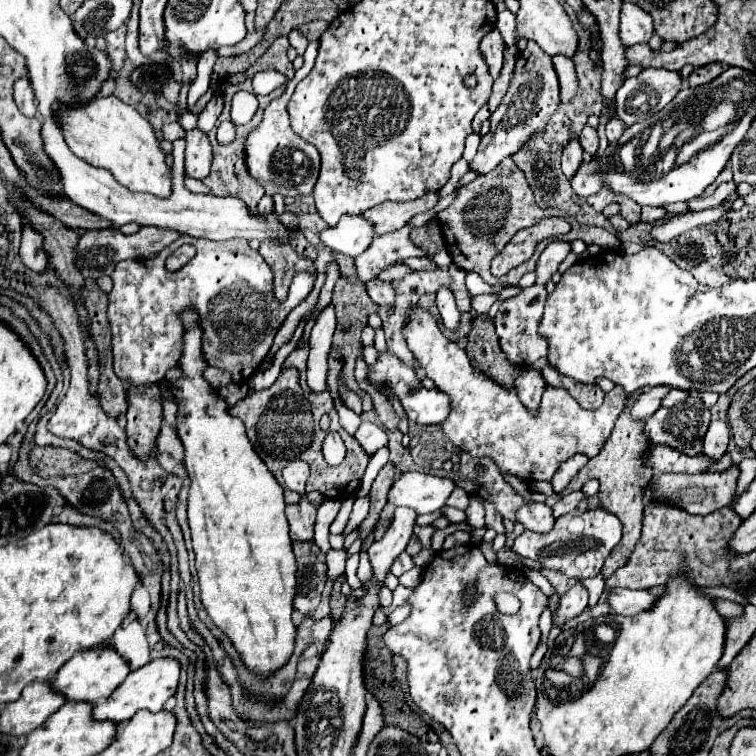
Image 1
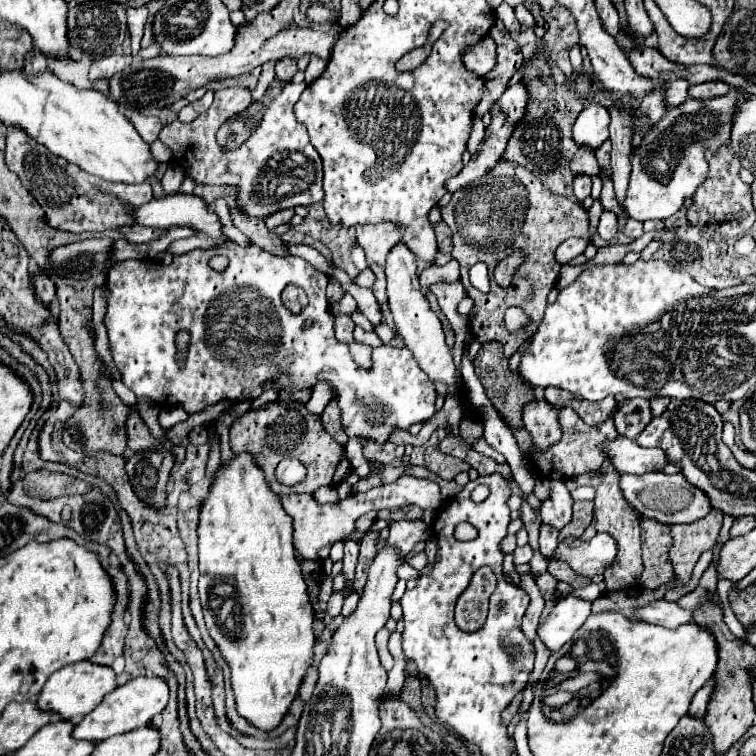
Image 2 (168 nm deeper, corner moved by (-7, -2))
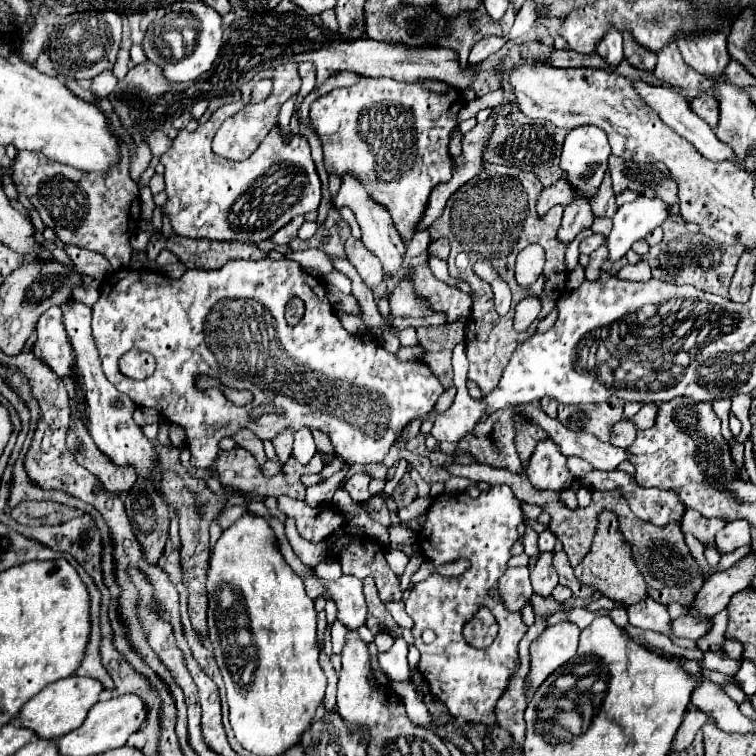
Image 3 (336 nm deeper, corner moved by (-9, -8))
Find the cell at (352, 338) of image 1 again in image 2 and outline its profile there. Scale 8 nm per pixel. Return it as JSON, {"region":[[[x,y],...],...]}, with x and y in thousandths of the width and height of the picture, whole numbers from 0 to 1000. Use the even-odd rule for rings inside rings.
{"region":[[[439,528],[439,533],[429,541],[429,546],[426,546],[426,562],[429,562],[429,567],[431,567],[447,586],[458,589],[460,575],[458,575],[458,570],[452,567],[450,538],[447,538],[447,530],[444,530],[444,528]]]}

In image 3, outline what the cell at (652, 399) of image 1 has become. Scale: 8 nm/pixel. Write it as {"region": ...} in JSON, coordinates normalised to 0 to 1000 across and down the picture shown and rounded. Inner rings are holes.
{"region":[[[823,554],[817,562],[812,562],[807,586],[810,586],[812,591],[831,594],[831,589],[839,583],[839,578],[841,578],[841,567],[839,567],[839,562],[836,562],[831,554]]]}

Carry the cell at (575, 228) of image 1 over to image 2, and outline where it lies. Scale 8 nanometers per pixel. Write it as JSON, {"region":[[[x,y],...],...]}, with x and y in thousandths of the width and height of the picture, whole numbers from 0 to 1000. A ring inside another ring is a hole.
{"region":[[[661,213],[646,231],[611,247],[585,276],[587,295],[598,303],[601,329],[598,340],[608,348],[608,369],[616,388],[627,396],[627,409],[622,414],[624,443],[635,451],[659,451],[667,456],[667,470],[677,472],[688,456],[688,443],[677,443],[667,433],[667,411],[672,406],[698,406],[706,427],[698,438],[709,438],[722,409],[722,393],[735,374],[741,351],[733,343],[735,327],[751,313],[780,316],[780,292],[778,282],[759,266],[733,258],[717,247],[717,242],[696,224],[675,213]],[[680,327],[696,329],[696,345],[683,358],[677,377],[664,382],[656,377],[653,366],[648,369],[648,385],[635,388],[619,366],[619,356],[632,345],[643,348],[646,361],[656,348],[669,340]]]}

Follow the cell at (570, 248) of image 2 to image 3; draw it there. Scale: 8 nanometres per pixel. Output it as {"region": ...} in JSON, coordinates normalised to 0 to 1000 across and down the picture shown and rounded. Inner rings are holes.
{"region":[[[780,311],[780,313],[775,313],[775,316],[770,316],[770,319],[767,319],[767,335],[780,337],[780,335],[783,335],[783,332],[788,332],[799,319],[802,319],[802,313],[799,313],[799,311]]]}

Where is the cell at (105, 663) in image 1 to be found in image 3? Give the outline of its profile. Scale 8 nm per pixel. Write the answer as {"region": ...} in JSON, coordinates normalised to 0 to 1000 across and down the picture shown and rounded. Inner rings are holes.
{"region":[[[93,893],[82,901],[74,901],[71,906],[63,906],[56,911],[56,917],[45,919],[24,943],[24,954],[29,962],[45,967],[53,978],[71,978],[77,980],[87,970],[103,964],[108,954],[114,951],[116,938],[130,927],[130,919],[135,914],[135,903],[119,896],[103,896]]]}

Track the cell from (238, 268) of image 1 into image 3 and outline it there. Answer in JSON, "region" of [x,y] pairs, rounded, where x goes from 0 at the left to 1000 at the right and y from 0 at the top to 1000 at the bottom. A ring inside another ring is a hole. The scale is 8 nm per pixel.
{"region":[[[349,343],[349,345],[304,345],[288,358],[259,358],[249,356],[238,369],[214,366],[212,361],[185,356],[159,356],[140,366],[132,380],[132,396],[124,401],[122,417],[122,440],[127,448],[127,459],[135,472],[135,488],[143,504],[161,520],[167,520],[183,538],[206,541],[222,557],[246,567],[246,591],[251,594],[251,615],[254,618],[280,618],[286,604],[291,602],[291,583],[296,578],[310,578],[317,567],[331,567],[344,583],[360,583],[368,573],[397,565],[407,565],[410,570],[423,567],[437,578],[437,586],[444,602],[460,615],[476,612],[503,612],[513,594],[524,586],[529,570],[550,552],[563,549],[574,541],[579,525],[585,522],[585,507],[571,496],[561,478],[529,478],[524,470],[513,467],[503,451],[484,440],[460,440],[447,419],[439,411],[437,398],[429,388],[429,372],[413,366],[399,358],[394,348],[370,343]],[[384,396],[399,396],[405,414],[399,417],[394,430],[381,430],[376,435],[376,459],[370,456],[370,414],[376,414],[378,401]],[[349,419],[365,419],[360,425],[360,435],[349,448]],[[328,459],[331,478],[360,480],[370,478],[376,470],[378,483],[392,478],[392,493],[386,493],[386,483],[381,483],[381,499],[362,499],[362,507],[349,507],[349,499],[328,499]],[[172,462],[196,464],[206,472],[206,491],[201,499],[190,504],[175,504],[156,491],[156,472]],[[259,467],[265,478],[259,480]],[[415,478],[415,485],[399,485],[399,480]],[[259,493],[272,493],[288,501],[296,512],[304,515],[328,515],[336,522],[336,530],[325,538],[312,538],[302,530],[302,546],[296,557],[296,520],[291,512],[280,512],[272,517],[262,517],[257,512]],[[392,496],[392,499],[389,499]],[[402,496],[402,499],[399,499]],[[339,536],[370,536],[378,549],[347,549],[344,557],[331,560],[328,546]]]}

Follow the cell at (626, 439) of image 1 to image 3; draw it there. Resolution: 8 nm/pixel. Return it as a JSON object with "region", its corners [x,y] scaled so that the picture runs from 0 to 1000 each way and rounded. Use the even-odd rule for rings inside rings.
{"region":[[[807,676],[796,679],[783,726],[772,737],[770,747],[765,747],[759,753],[759,761],[770,774],[778,774],[786,782],[796,784],[799,790],[823,798],[828,806],[833,800],[854,795],[854,790],[857,790],[854,774],[852,774],[849,763],[844,763],[844,750],[839,747],[839,739],[833,739],[833,721],[828,721],[828,716],[823,716],[823,705],[817,705],[817,689],[815,689],[812,679],[807,679]]]}

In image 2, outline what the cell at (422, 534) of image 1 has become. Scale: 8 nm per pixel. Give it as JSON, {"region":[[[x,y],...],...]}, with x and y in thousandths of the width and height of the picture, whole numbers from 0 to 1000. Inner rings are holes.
{"region":[[[556,687],[550,689],[524,689],[516,694],[516,718],[529,724],[529,729],[534,729],[534,734],[540,734],[550,718],[563,716],[571,708],[571,700],[558,692]]]}

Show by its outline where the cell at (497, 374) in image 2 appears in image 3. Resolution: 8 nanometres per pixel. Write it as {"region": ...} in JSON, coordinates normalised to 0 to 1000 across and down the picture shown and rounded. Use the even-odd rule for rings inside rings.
{"region":[[[696,562],[696,567],[690,567],[690,573],[685,573],[683,589],[685,589],[685,599],[688,599],[688,607],[693,615],[698,615],[709,589],[722,581],[725,578],[717,573],[717,567],[706,567],[706,562]]]}

